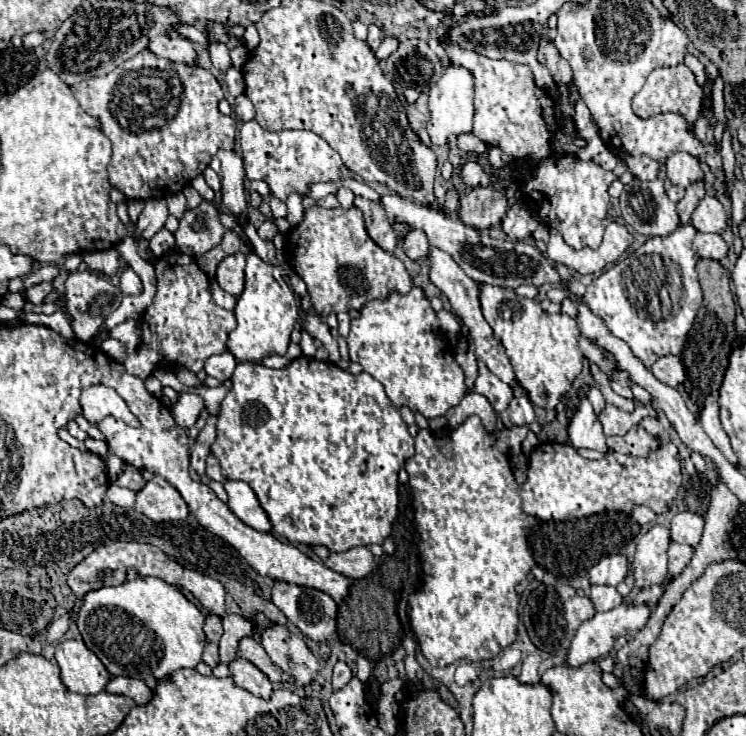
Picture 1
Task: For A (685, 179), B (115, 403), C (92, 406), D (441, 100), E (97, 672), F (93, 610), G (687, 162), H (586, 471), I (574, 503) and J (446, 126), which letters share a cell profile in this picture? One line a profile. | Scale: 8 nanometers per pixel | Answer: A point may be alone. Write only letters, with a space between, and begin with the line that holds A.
A G
B C
D J
E
F
H I

